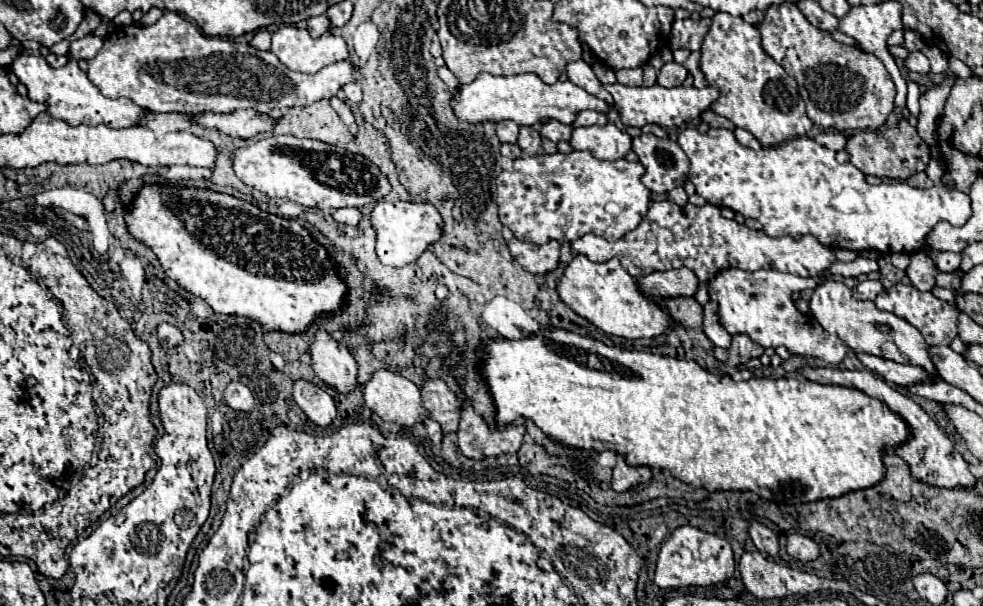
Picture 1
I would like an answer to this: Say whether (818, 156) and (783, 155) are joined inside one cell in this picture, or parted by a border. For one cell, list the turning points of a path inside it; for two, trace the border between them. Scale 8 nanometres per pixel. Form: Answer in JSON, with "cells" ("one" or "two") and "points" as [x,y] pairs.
{"cells":"one","points":[[801,157]]}

